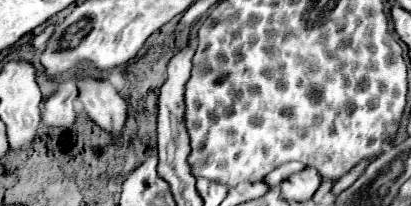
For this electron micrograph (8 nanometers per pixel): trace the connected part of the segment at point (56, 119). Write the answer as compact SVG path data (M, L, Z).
M64 80L58 90L52 94L50 100L44 102L42 118L48 126L56 128L70 128L76 122L74 100L78 96L78 88L74 80Z

